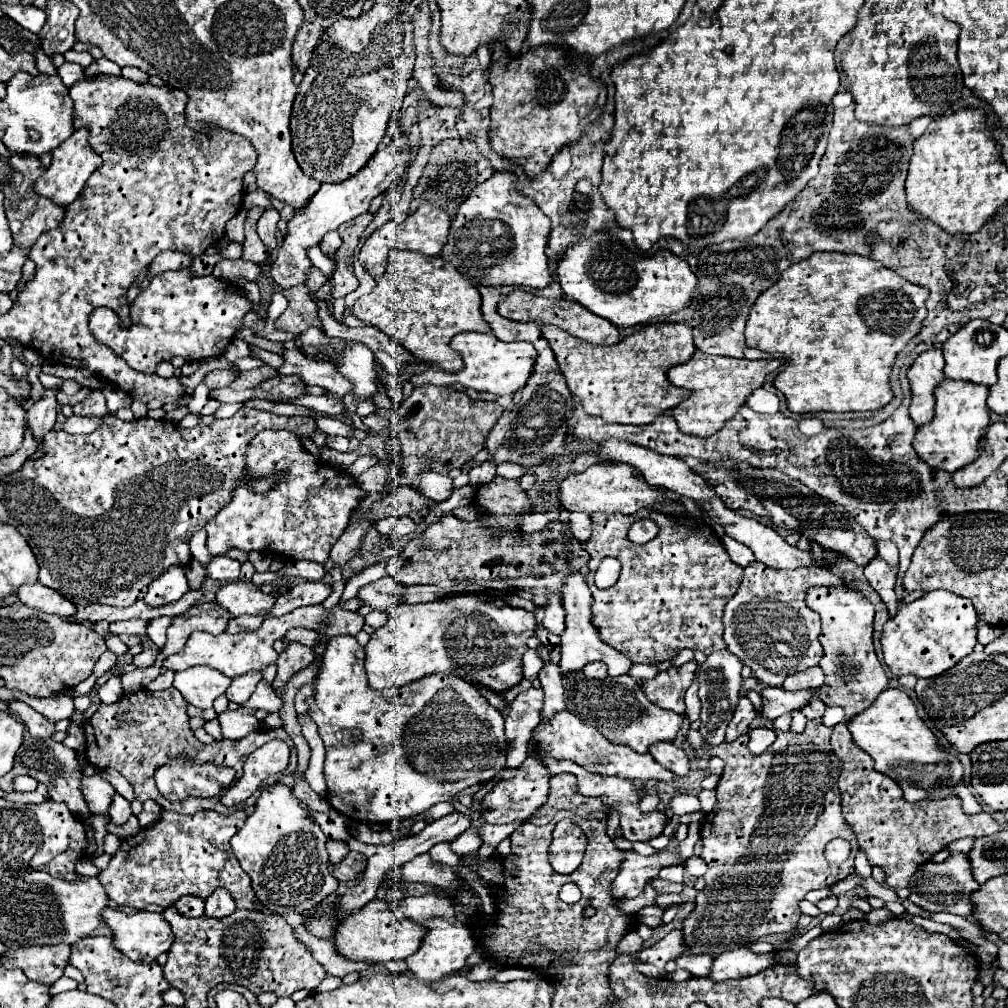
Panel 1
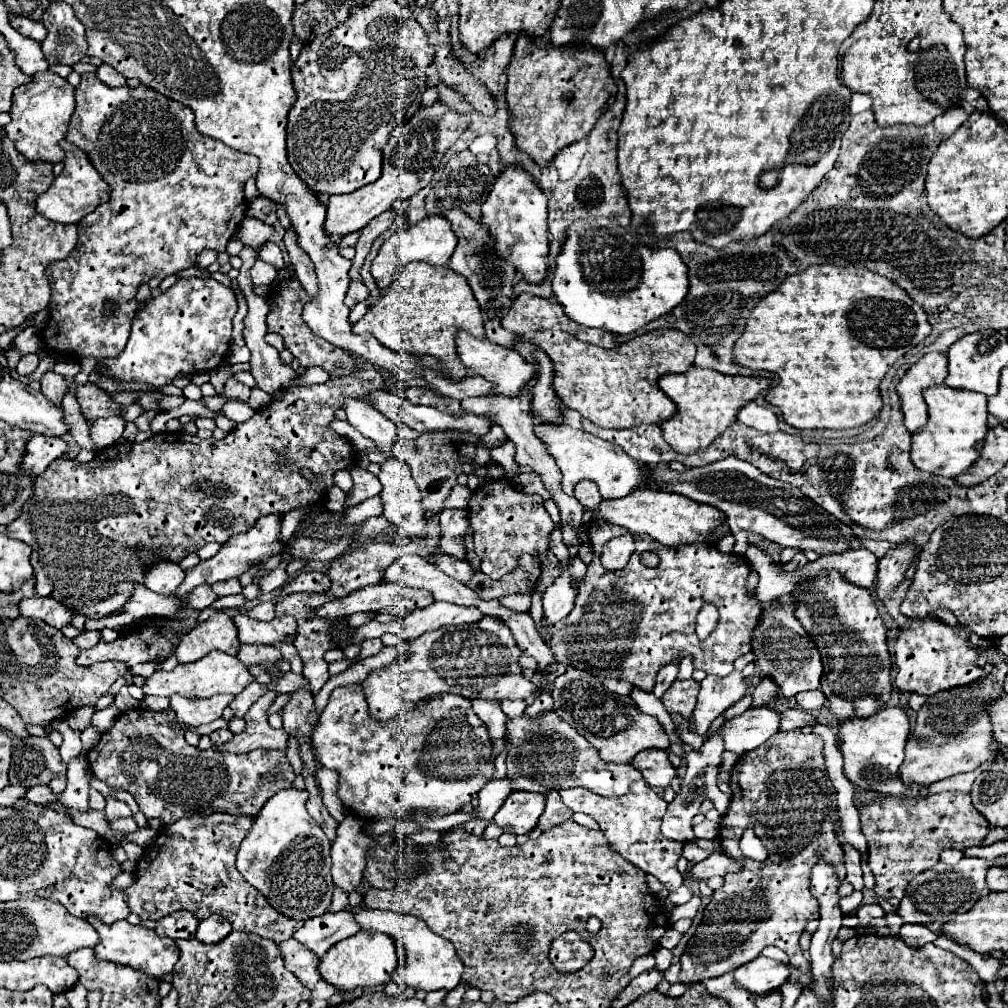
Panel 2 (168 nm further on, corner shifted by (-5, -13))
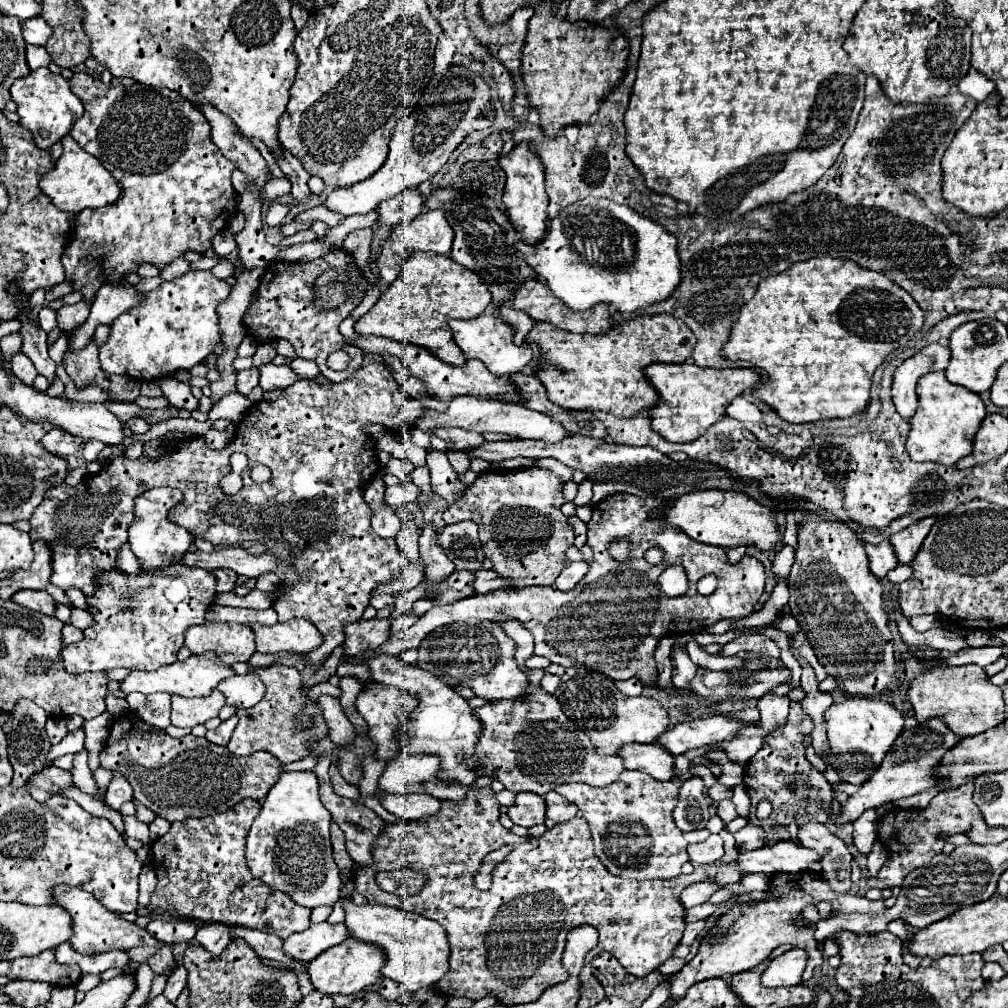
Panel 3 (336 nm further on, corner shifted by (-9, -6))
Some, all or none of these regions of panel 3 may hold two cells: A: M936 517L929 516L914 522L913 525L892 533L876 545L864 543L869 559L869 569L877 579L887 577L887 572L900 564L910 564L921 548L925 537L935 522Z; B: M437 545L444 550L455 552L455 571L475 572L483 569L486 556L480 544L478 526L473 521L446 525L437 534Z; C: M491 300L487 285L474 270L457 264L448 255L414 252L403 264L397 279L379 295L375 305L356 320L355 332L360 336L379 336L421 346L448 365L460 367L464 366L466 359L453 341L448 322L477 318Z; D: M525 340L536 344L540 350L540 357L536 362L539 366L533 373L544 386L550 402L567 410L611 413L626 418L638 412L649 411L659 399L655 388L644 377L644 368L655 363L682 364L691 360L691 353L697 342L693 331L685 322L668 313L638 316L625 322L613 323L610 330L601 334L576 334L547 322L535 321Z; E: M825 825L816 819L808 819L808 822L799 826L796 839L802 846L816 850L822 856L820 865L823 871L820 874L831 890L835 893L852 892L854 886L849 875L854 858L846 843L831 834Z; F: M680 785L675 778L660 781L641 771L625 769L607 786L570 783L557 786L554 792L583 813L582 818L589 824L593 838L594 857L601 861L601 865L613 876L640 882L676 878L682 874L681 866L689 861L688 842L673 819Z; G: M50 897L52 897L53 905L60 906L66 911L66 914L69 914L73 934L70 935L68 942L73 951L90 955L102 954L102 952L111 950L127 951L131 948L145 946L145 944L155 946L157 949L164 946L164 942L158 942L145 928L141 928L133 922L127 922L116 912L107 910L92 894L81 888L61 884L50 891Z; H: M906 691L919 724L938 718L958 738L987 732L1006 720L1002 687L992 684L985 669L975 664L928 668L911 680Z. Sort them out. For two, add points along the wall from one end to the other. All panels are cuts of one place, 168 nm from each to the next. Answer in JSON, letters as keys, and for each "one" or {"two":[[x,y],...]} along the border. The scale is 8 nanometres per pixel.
{"A":{"two":[[886,538],[890,541],[894,554],[900,563]]},"B":"one","C":"one","D":"one","E":"one","F":"one","G":"one","H":"one"}

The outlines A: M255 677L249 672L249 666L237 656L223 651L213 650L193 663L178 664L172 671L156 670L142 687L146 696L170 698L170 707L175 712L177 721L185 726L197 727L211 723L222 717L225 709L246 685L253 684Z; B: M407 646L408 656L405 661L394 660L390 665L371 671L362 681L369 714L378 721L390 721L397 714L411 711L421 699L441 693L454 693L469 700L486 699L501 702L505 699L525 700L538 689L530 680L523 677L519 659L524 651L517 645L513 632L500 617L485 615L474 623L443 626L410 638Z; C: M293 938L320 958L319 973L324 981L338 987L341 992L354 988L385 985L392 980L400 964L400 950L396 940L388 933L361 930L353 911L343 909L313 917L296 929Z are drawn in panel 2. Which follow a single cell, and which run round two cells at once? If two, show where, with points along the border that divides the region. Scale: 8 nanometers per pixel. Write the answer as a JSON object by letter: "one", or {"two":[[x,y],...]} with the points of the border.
{"A":{"two":[[236,695],[220,692],[207,697],[189,697],[176,693],[169,697]]},"B":"one","C":{"two":[[360,930],[339,940],[319,957]]}}

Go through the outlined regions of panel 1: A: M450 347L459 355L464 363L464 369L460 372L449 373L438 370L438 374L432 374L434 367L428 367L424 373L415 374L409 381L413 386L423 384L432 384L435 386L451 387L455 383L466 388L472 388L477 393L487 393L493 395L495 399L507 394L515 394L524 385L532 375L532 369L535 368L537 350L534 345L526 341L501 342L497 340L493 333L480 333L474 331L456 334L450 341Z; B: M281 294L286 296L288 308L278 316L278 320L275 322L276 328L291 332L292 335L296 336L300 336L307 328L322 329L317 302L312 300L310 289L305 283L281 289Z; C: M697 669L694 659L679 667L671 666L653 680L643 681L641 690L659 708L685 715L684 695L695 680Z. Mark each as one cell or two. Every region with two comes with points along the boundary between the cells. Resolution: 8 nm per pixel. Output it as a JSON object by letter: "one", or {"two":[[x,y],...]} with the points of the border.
{"A":"one","B":"one","C":"one"}

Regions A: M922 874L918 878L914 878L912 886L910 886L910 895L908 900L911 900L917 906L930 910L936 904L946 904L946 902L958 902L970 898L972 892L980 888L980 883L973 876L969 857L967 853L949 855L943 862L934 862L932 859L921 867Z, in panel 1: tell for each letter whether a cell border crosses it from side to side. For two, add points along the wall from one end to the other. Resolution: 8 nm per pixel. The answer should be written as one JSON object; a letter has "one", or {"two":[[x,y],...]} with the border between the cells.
{"A":"one"}

